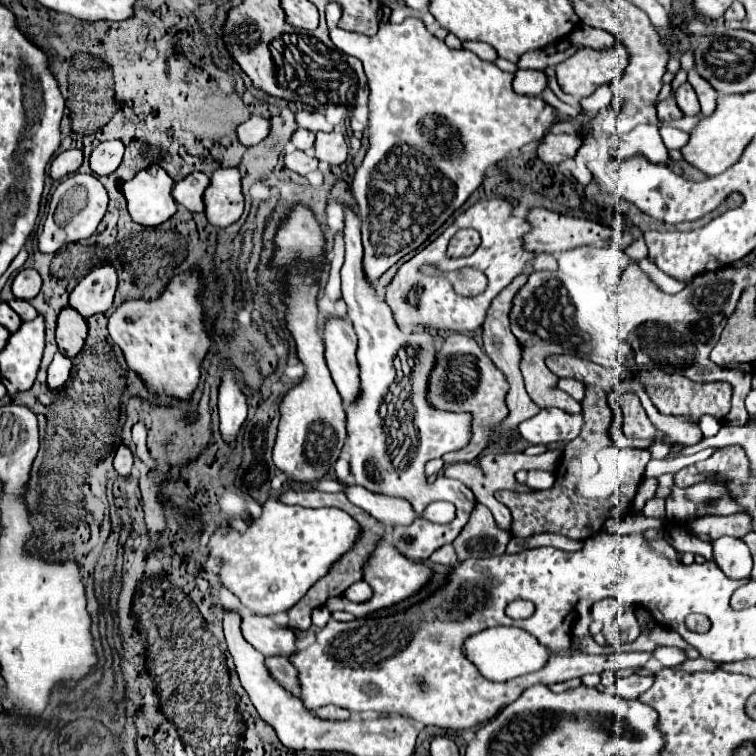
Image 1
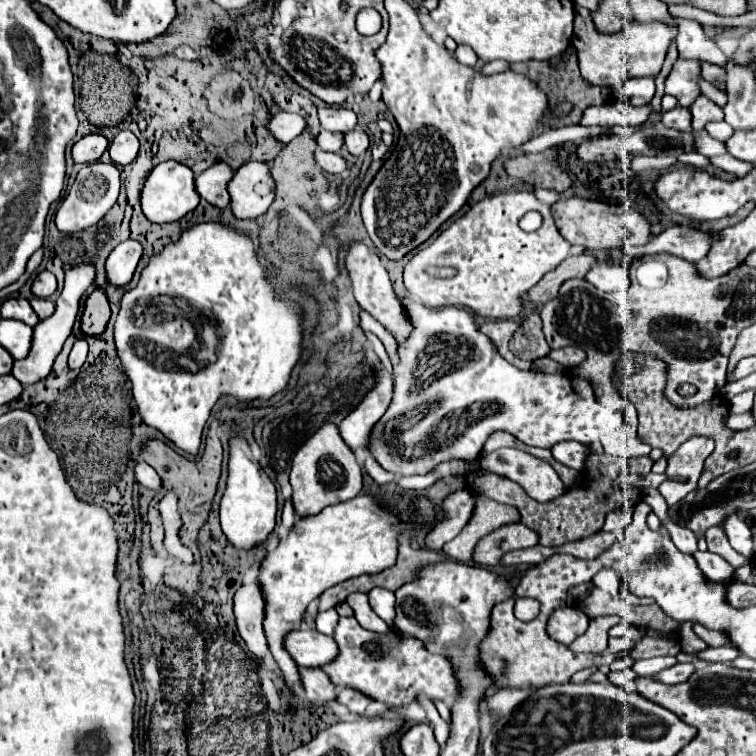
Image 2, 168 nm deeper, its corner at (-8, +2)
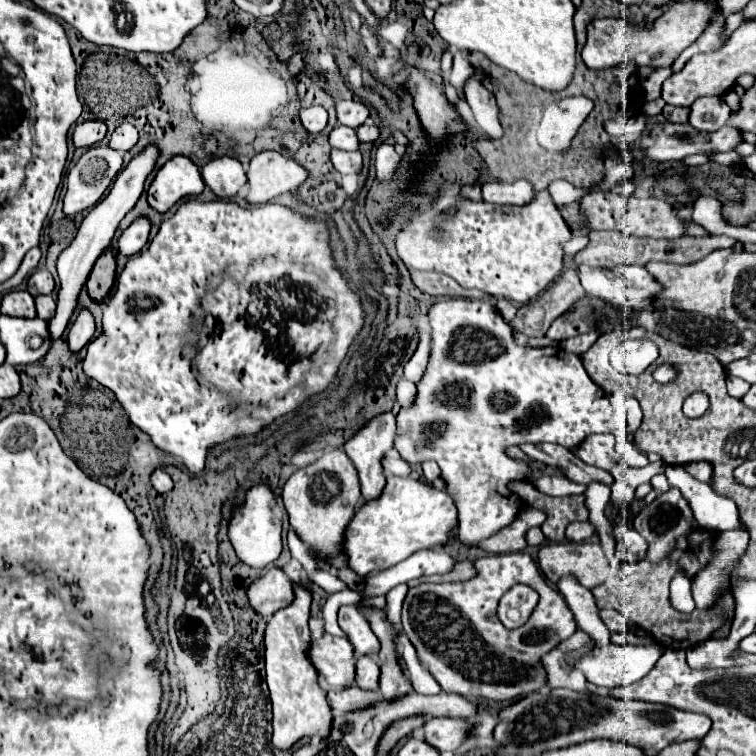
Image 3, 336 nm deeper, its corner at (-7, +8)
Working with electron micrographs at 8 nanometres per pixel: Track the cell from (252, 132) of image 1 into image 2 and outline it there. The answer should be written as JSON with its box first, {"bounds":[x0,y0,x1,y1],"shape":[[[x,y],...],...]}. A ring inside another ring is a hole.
{"bounds":[270,112,308,142],"shape":[[[280,112],[270,120],[270,132],[280,138],[282,142],[290,142],[292,138],[300,136],[306,130],[308,122],[304,116],[300,114],[288,114],[288,112]]]}

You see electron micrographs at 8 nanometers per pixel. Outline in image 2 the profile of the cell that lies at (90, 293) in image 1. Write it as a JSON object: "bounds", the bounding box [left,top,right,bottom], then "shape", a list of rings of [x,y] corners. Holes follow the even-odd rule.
{"bounds":[106,240,142,286],"shape":[[[126,240],[118,244],[108,260],[106,260],[106,272],[108,272],[108,282],[114,286],[124,286],[132,280],[132,274],[136,270],[136,264],[142,256],[142,244],[136,240]]]}

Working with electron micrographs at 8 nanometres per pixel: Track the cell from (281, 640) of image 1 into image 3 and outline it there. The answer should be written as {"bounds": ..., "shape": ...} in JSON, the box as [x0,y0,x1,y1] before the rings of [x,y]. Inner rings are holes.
{"bounds":[307,634,355,688],"shape":[[[323,634],[319,640],[311,642],[307,654],[311,664],[315,664],[317,672],[325,676],[331,688],[345,688],[353,682],[355,656],[347,638]]]}

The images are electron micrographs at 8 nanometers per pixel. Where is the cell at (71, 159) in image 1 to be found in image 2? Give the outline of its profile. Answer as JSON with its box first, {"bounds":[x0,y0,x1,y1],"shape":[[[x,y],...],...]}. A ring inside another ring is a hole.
{"bounds":[72,134,108,164],"shape":[[[86,134],[72,146],[72,158],[76,164],[92,164],[106,150],[108,140],[102,134]]]}

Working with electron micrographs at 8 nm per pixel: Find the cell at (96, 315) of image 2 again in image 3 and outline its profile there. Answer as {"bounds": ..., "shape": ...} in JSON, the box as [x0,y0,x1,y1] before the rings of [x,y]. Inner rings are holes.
{"bounds":[87,248,115,302],"shape":[[[109,248],[93,266],[89,280],[87,280],[87,290],[93,302],[103,302],[107,294],[111,292],[111,286],[115,282],[115,250]]]}

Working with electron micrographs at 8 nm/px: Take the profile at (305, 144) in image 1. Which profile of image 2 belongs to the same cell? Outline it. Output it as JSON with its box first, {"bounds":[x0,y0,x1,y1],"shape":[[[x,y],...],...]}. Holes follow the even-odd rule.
{"bounds":[318,130,344,152],"shape":[[[320,130],[318,134],[318,146],[326,152],[338,152],[344,146],[344,134],[342,132],[326,132]]]}

